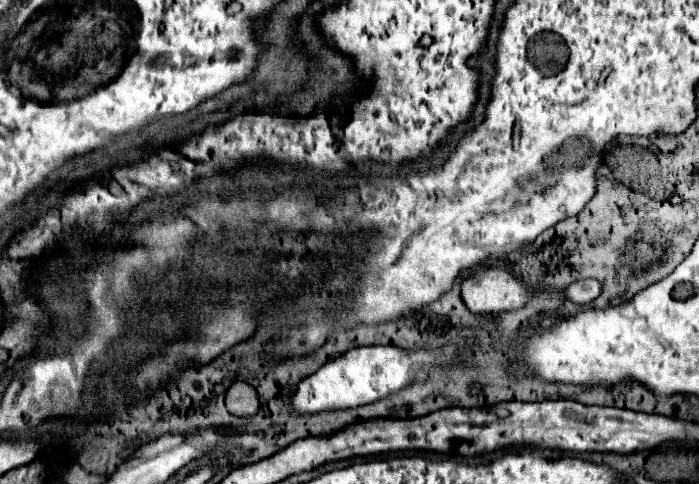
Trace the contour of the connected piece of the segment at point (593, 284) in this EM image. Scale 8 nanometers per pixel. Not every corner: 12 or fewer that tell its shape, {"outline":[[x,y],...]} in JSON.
{"outline":[[593,278],[571,282],[561,290],[575,304],[589,304],[601,294]]}

